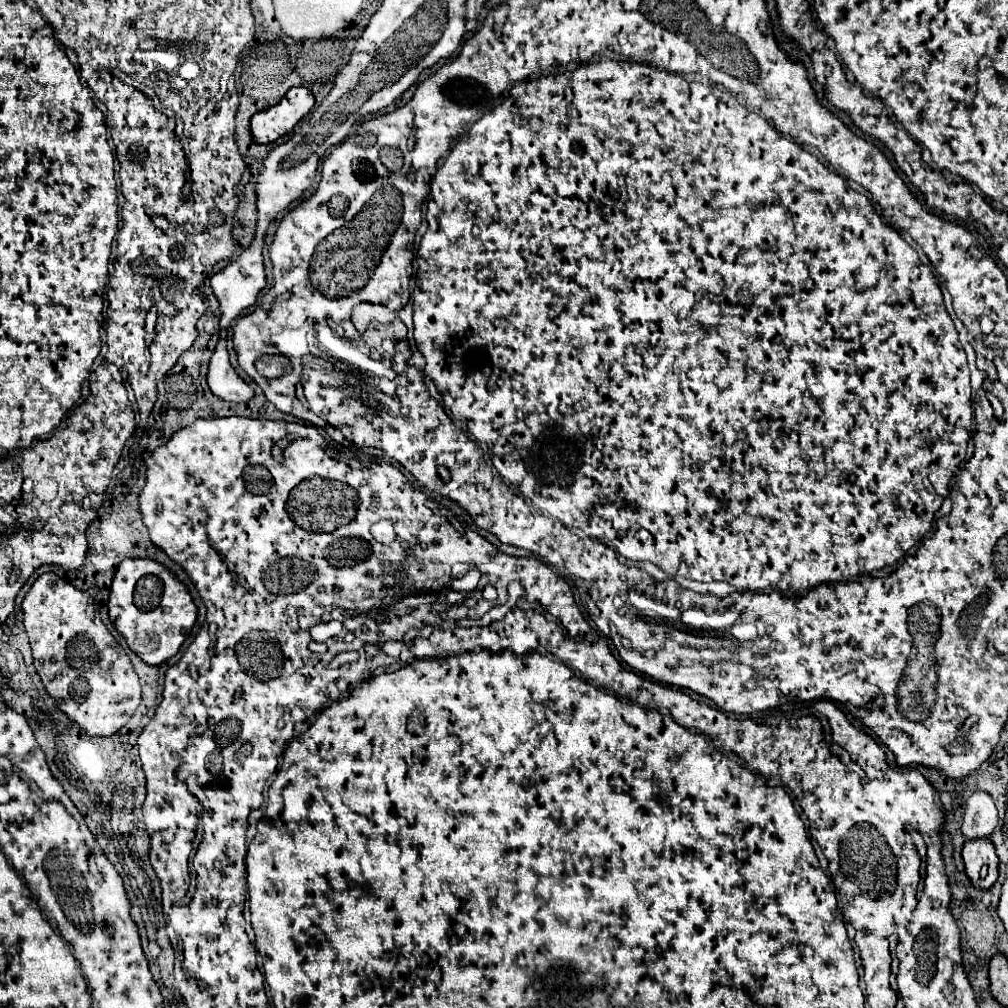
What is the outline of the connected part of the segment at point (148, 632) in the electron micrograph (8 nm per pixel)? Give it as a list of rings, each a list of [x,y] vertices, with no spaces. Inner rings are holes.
[[[125,559],[115,571],[107,605],[109,605],[109,617],[115,623],[117,631],[127,639],[127,645],[149,665],[161,665],[169,657],[173,657],[197,619],[197,607],[193,603],[189,589],[163,563],[155,559]],[[143,575],[155,575],[159,581],[163,581],[163,599],[151,611],[141,611],[133,603],[135,583]]]

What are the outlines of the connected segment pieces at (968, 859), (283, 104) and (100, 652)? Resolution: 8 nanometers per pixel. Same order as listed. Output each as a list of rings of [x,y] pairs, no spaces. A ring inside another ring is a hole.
[[[967,839],[963,847],[963,863],[965,863],[965,873],[973,881],[975,887],[989,889],[995,879],[997,879],[997,869],[999,869],[999,859],[995,853],[995,847],[991,839]],[[983,867],[987,867],[987,875],[983,877]]]
[[[293,87],[287,95],[275,105],[269,107],[251,119],[251,133],[255,143],[273,143],[287,133],[311,111],[315,105],[315,95],[307,87]]]
[[[53,571],[39,575],[23,599],[23,625],[33,649],[35,671],[47,693],[57,699],[59,709],[93,737],[109,737],[117,733],[141,703],[141,683],[129,657],[103,625],[99,605],[93,601],[89,591],[67,583]]]

